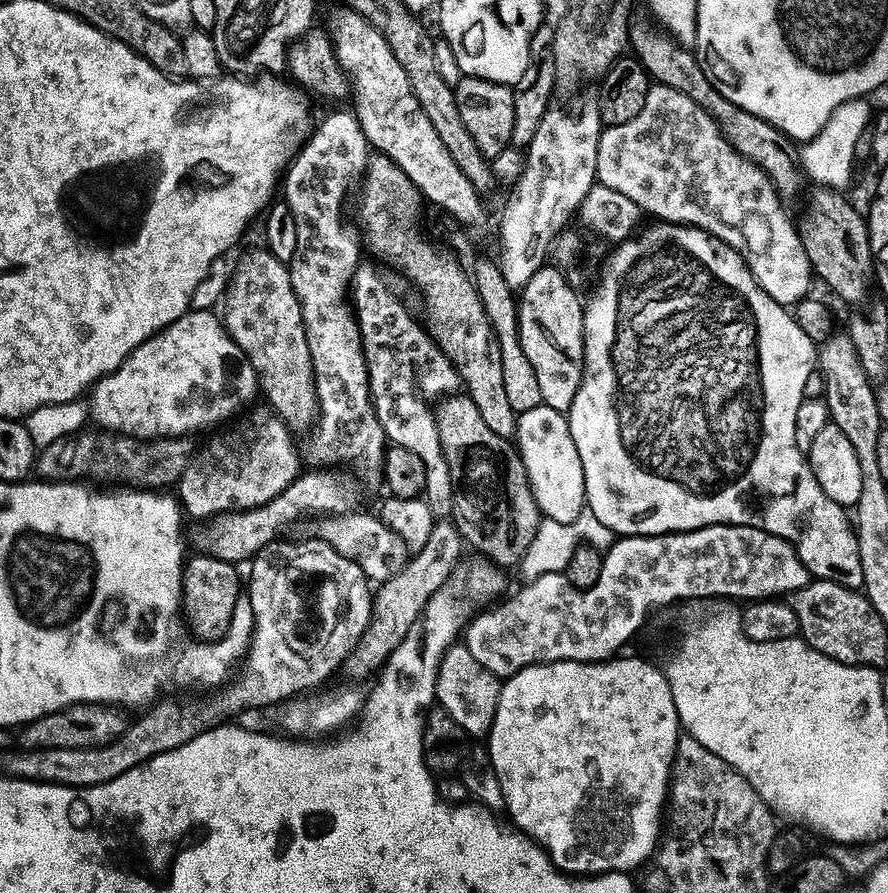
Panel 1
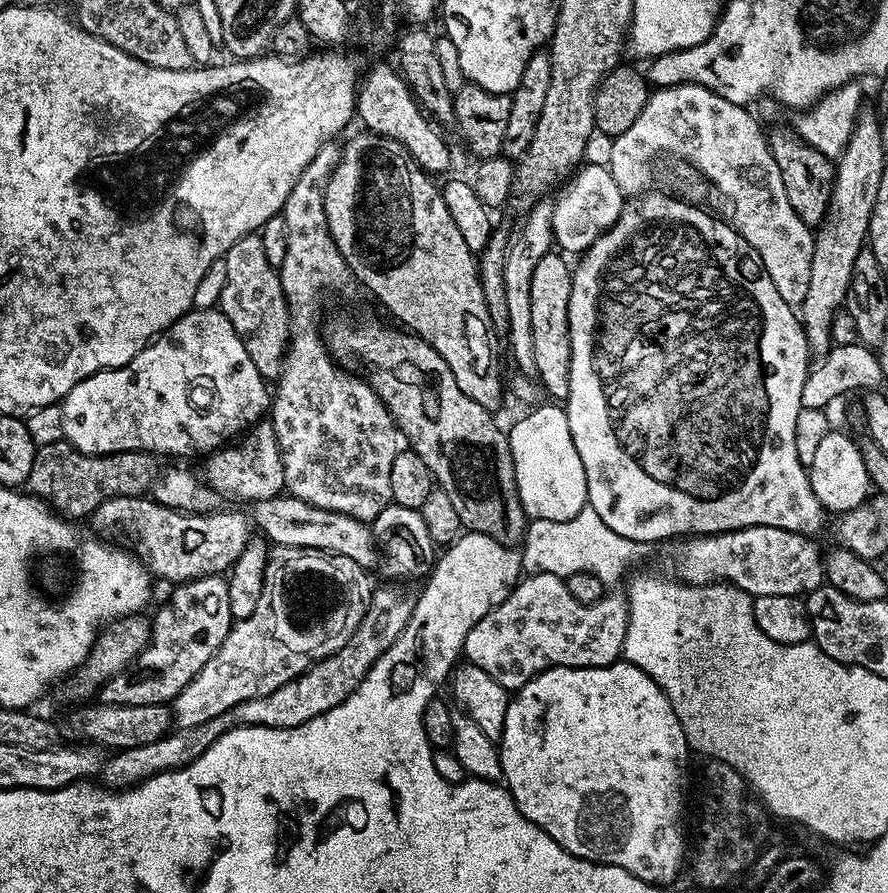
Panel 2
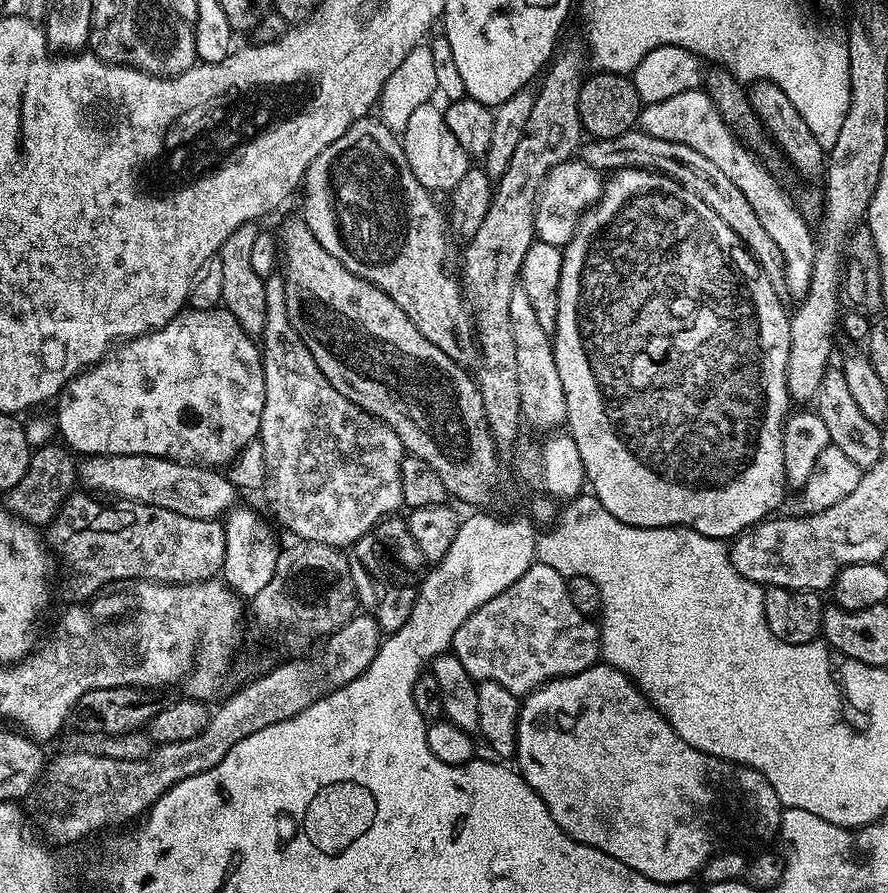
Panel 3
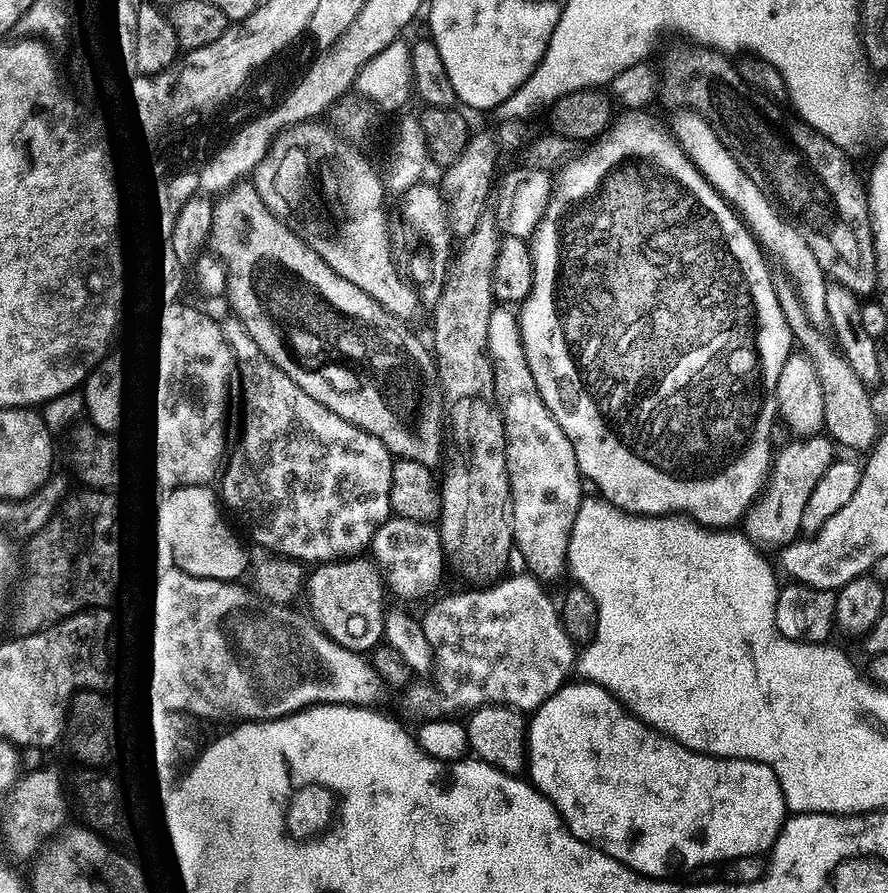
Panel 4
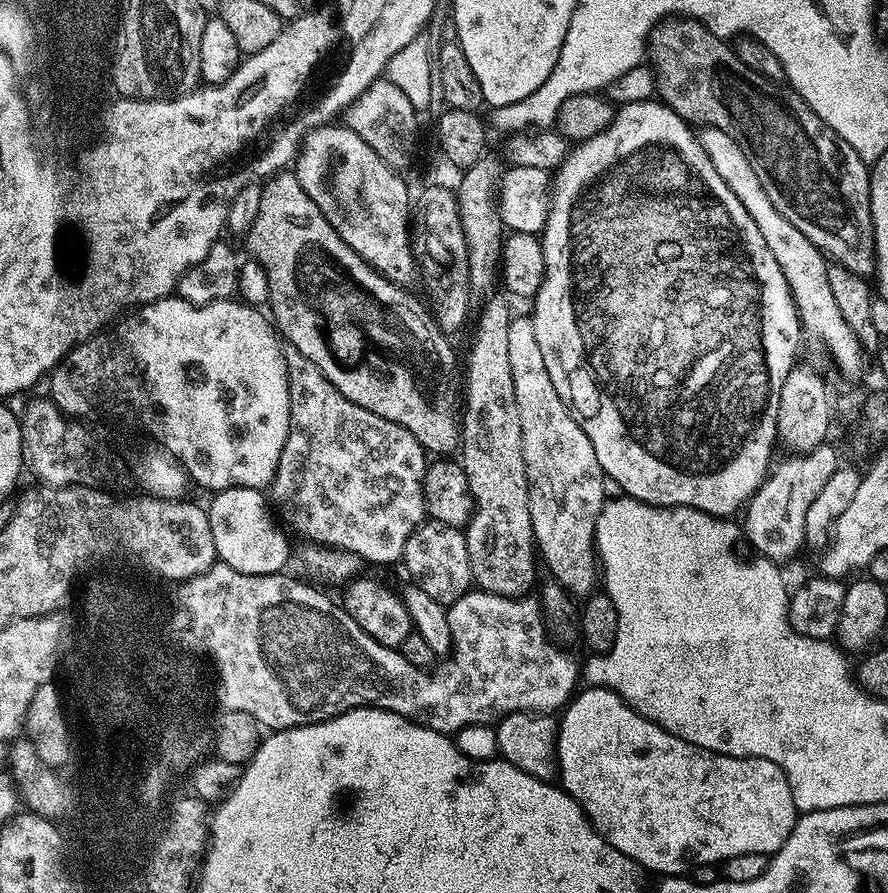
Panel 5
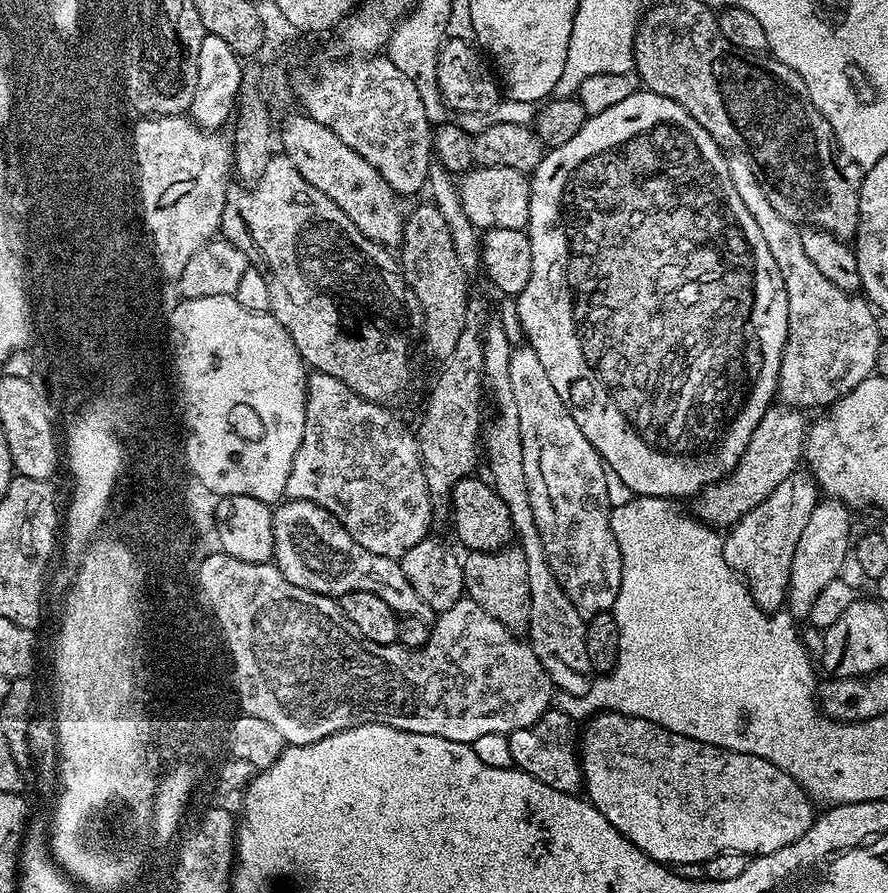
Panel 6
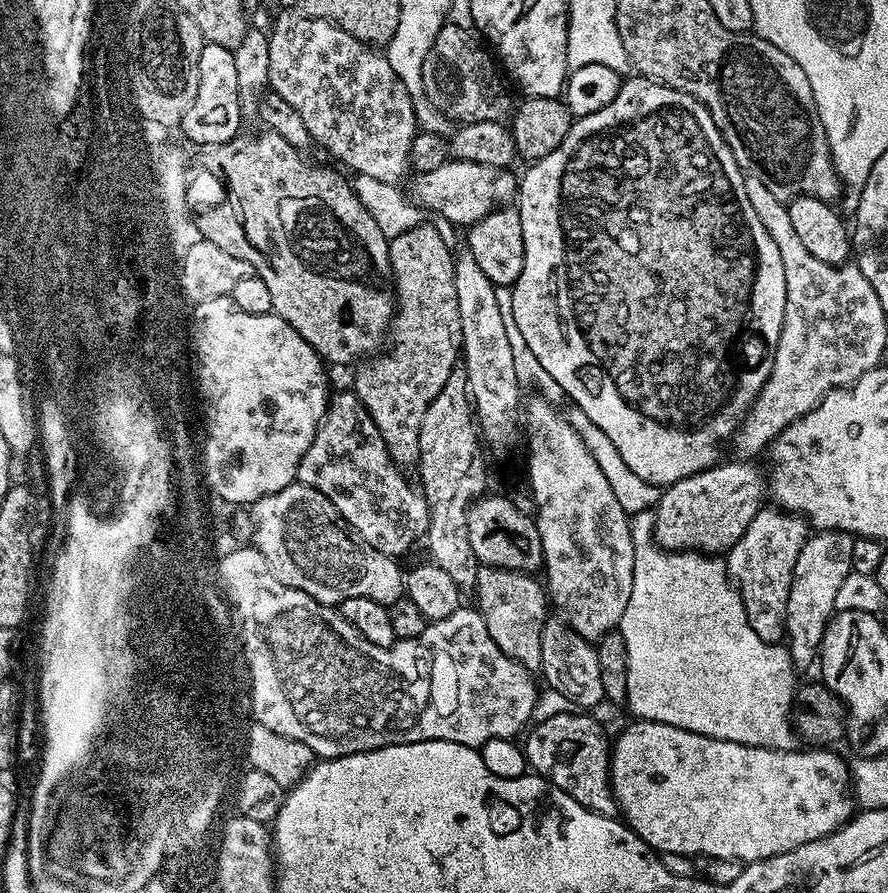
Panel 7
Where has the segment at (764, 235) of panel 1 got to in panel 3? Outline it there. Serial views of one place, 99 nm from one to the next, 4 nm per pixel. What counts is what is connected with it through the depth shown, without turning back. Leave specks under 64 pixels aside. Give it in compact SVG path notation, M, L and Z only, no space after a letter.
M693 90L682 94L672 94L666 102L643 105L638 121L639 127L646 134L656 138L669 139L670 142L684 143L693 147L705 158L710 158L742 190L746 199L754 208L762 227L774 238L775 245L782 250L787 268L789 289L798 290L803 294L808 290L816 242L814 232L810 229L809 221L805 220L803 212L790 197L784 193L784 188L768 173L768 168L763 164L761 157L753 152L722 118L722 114L714 106L707 91Z

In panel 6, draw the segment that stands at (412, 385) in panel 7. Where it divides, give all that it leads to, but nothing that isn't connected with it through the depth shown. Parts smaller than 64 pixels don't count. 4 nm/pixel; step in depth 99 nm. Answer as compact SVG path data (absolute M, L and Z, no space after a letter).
M425 202L407 213L398 260L415 303L424 311L424 348L436 362L443 362L453 352L466 323L470 276L462 270L462 262L458 262L450 226L435 204Z

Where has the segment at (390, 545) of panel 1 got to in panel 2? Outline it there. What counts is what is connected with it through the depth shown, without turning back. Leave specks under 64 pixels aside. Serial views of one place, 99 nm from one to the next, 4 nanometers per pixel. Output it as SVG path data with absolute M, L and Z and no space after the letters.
M281 494L272 499L255 500L249 505L253 525L274 546L292 545L295 548L314 548L348 557L363 568L373 569L379 563L380 552L371 527L363 520L349 515L315 507L294 496Z

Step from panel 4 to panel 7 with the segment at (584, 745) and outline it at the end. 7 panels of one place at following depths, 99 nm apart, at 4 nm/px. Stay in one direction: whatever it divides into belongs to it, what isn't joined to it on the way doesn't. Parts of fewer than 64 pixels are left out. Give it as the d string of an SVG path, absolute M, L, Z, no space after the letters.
M637 719L636 724L624 728L620 737L615 737L610 748L608 762L608 779L613 793L618 801L618 812L623 823L632 829L642 842L646 842L649 848L657 854L669 852L689 857L713 856L714 858L730 858L741 862L753 860L765 860L778 854L786 854L786 850L794 850L806 842L814 842L823 836L829 836L831 832L838 832L854 815L854 797L850 787L850 768L840 756L835 756L832 750L789 750L780 752L776 748L755 748L754 746L742 746L738 742L726 742L718 738L706 738L702 734L694 734L690 730L682 730L674 726L656 724L653 720Z

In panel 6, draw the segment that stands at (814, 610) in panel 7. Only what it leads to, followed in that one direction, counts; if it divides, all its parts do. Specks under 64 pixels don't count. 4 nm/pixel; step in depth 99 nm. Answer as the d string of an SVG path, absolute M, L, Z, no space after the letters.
M821 499L810 514L810 522L806 522L802 530L802 538L798 538L798 546L794 550L792 573L788 583L786 608L793 617L807 618L810 606L814 606L814 598L830 586L830 582L841 579L844 563L850 560L850 536L853 513L840 500Z

